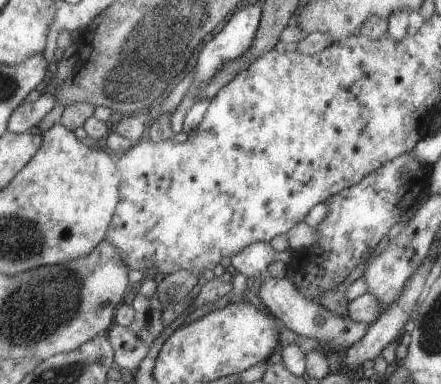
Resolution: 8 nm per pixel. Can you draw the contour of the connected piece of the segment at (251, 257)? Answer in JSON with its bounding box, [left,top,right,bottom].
[231,241,292,280]

